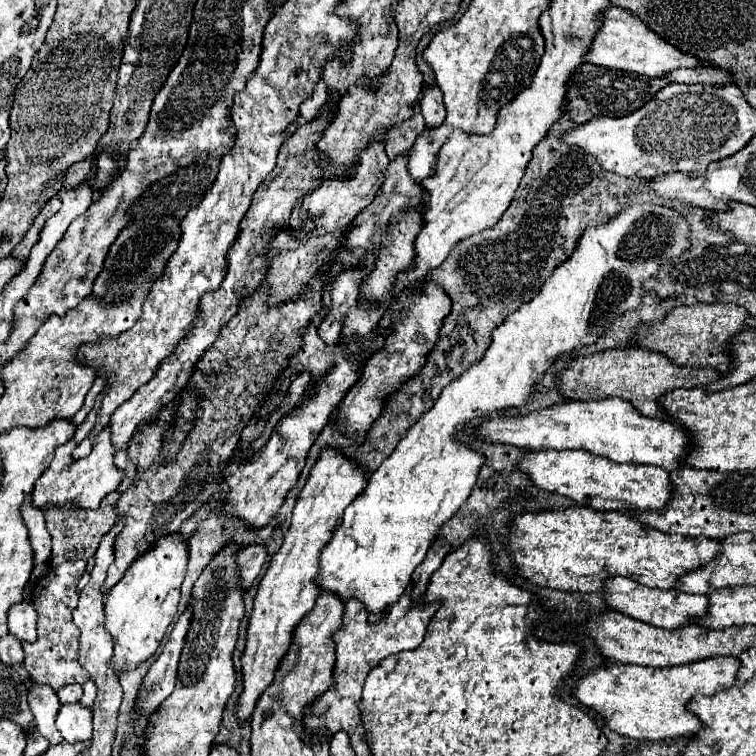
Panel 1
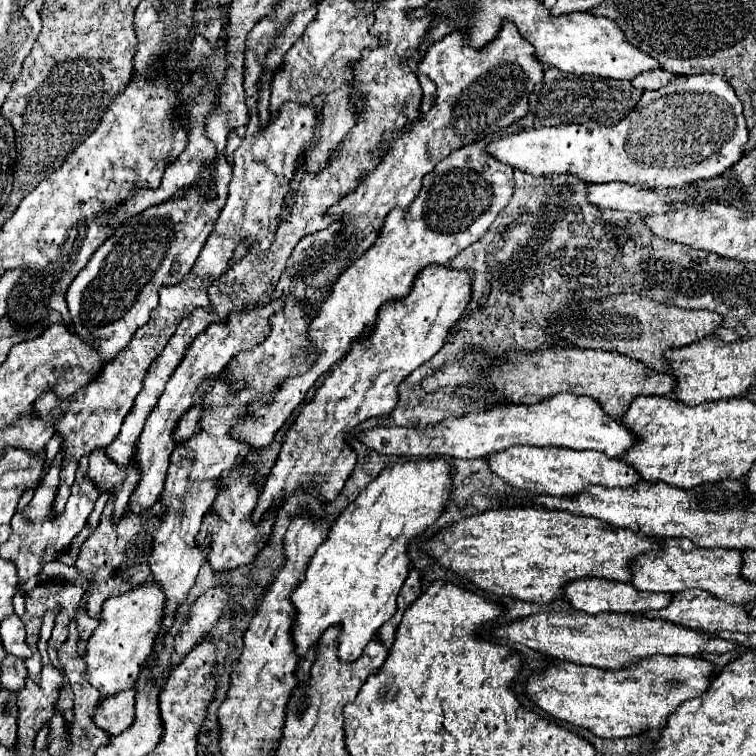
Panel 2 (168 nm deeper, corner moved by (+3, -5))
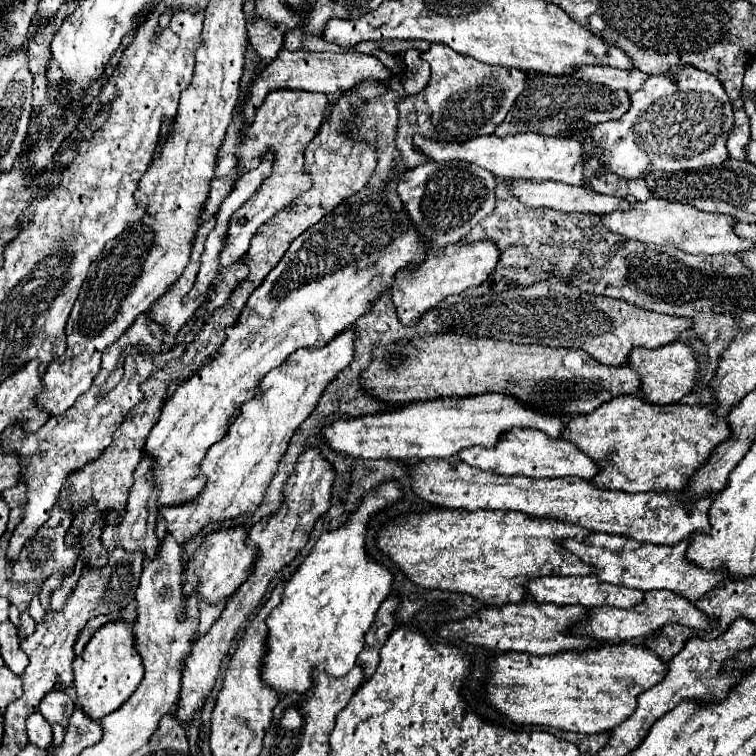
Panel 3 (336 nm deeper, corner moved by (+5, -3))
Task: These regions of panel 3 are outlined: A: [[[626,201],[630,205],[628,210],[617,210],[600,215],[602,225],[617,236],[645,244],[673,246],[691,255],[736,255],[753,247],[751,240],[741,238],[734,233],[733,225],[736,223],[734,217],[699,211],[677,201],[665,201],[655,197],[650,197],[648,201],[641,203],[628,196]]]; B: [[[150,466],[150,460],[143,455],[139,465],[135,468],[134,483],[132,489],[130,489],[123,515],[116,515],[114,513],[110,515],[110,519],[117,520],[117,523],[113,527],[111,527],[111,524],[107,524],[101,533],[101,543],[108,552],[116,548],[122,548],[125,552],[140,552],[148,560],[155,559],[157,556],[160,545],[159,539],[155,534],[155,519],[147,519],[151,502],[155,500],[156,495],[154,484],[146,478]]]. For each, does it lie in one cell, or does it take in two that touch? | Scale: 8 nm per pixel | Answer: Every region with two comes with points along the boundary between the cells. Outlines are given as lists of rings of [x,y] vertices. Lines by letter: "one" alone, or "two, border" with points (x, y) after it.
A: one
B: one

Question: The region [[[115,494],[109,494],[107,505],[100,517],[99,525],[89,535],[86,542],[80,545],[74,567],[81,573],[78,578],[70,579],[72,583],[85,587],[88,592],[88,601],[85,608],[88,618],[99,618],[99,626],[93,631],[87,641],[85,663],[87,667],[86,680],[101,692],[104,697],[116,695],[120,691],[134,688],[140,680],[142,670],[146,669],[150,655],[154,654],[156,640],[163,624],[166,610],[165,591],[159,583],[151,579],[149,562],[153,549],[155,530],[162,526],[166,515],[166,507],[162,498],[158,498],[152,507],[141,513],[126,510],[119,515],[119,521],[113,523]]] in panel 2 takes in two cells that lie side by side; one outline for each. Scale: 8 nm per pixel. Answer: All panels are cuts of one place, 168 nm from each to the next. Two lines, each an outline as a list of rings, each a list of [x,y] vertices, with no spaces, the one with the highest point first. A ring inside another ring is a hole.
[[[109,494],[107,505],[100,517],[99,525],[89,535],[86,542],[80,545],[74,567],[81,573],[78,578],[70,579],[72,583],[85,587],[88,592],[88,601],[85,608],[88,618],[100,618],[100,613],[106,599],[116,597],[127,591],[131,591],[140,583],[146,583],[151,579],[149,562],[153,549],[155,530],[162,526],[166,515],[166,507],[162,498],[158,498],[152,507],[141,513],[126,510],[119,515],[119,521],[113,523],[115,494]]]
[[[152,579],[140,583],[131,591],[106,599],[99,626],[87,641],[85,655],[86,680],[101,692],[103,698],[136,686],[150,655],[154,654],[165,610],[165,591]]]

